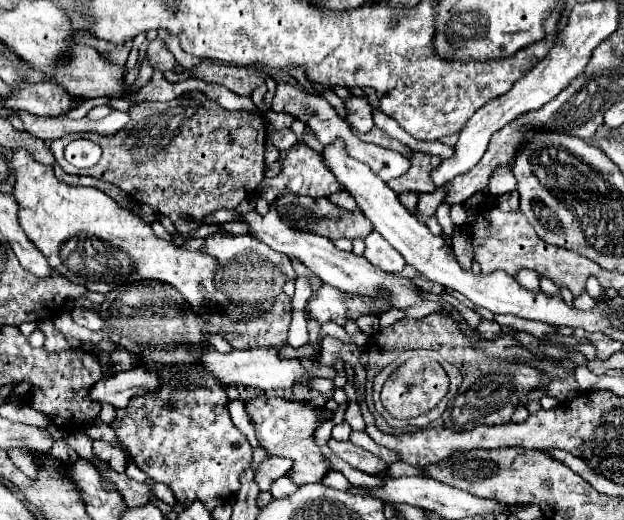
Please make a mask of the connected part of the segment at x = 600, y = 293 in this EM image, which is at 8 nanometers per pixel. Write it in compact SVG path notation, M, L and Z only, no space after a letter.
M592 278L590 282L586 282L586 292L590 294L590 298L594 298L596 302L602 302L602 300L606 300L604 296L606 296L606 290L598 284L598 280L596 278Z

